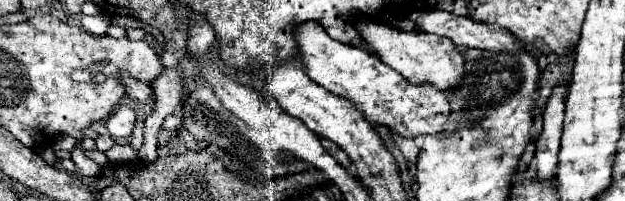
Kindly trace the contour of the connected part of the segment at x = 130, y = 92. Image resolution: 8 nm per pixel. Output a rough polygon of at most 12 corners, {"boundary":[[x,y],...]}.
{"boundary":[[121,73],[127,97],[145,105],[153,97],[151,87],[143,81]]}

